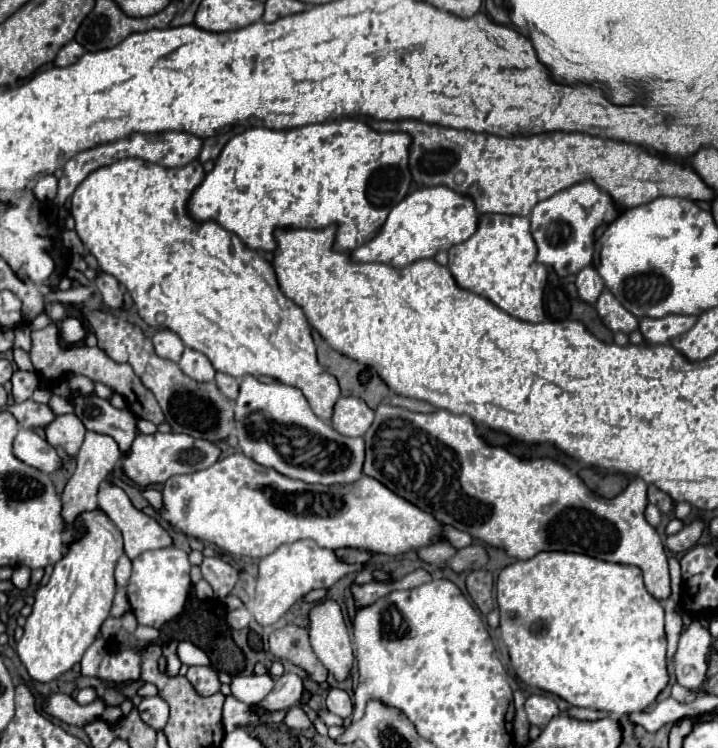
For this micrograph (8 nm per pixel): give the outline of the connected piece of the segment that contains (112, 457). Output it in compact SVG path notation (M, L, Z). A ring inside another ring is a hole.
M87 432L85 434L85 442L83 442L79 454L77 454L75 474L71 476L71 480L67 482L67 486L65 486L65 490L61 494L61 500L63 500L63 518L67 522L73 522L83 512L99 510L99 502L97 502L99 484L109 478L109 474L113 472L113 468L115 468L115 464L117 464L119 458L121 458L119 444L111 436L99 434L99 432Z

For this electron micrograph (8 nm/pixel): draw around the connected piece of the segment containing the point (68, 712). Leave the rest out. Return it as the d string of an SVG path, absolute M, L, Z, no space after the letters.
M51 694L47 698L45 710L51 716L59 718L61 722L65 722L65 724L85 728L89 722L95 722L95 720L101 718L101 714L105 710L105 704L103 704L101 698L97 698L95 702L81 706L71 696L67 696L67 694Z

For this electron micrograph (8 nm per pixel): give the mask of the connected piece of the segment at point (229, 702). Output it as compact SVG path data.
M233 696L225 698L225 706L223 706L223 728L225 732L231 732L237 726L247 726L251 722L257 722L257 714L251 712L249 704L243 704L239 700L235 700Z

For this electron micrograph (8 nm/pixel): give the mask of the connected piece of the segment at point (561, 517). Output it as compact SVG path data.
M391 404L377 406L375 422L365 434L363 472L385 484L401 498L433 514L439 522L463 530L473 538L483 540L487 546L501 548L515 560L529 560L547 550L587 554L605 562L639 566L643 570L647 590L657 600L665 600L671 592L665 548L657 530L643 516L647 506L647 484L641 478L633 480L615 498L603 498L591 492L567 466L551 458L523 460L503 446L493 448L477 434L475 422L465 414L455 416L447 410L421 414L395 408Z

